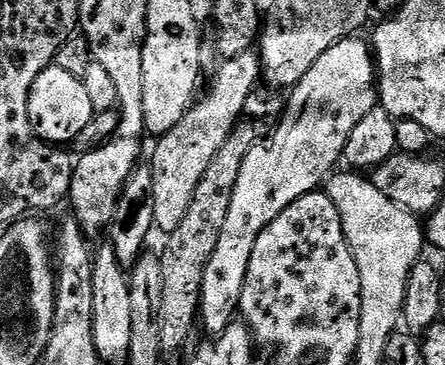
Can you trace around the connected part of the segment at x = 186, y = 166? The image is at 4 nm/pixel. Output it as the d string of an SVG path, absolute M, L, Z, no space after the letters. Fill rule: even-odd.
M256 51L221 60L218 65L205 97L203 92L187 114L183 114L179 126L156 141L151 169L154 178L154 222L156 231L161 231L161 234L174 232L179 222L183 222L187 206L191 206L195 186L199 186L211 158L219 154L223 142L227 142L231 130L235 130L243 114L243 102L247 102L262 79L261 58Z

